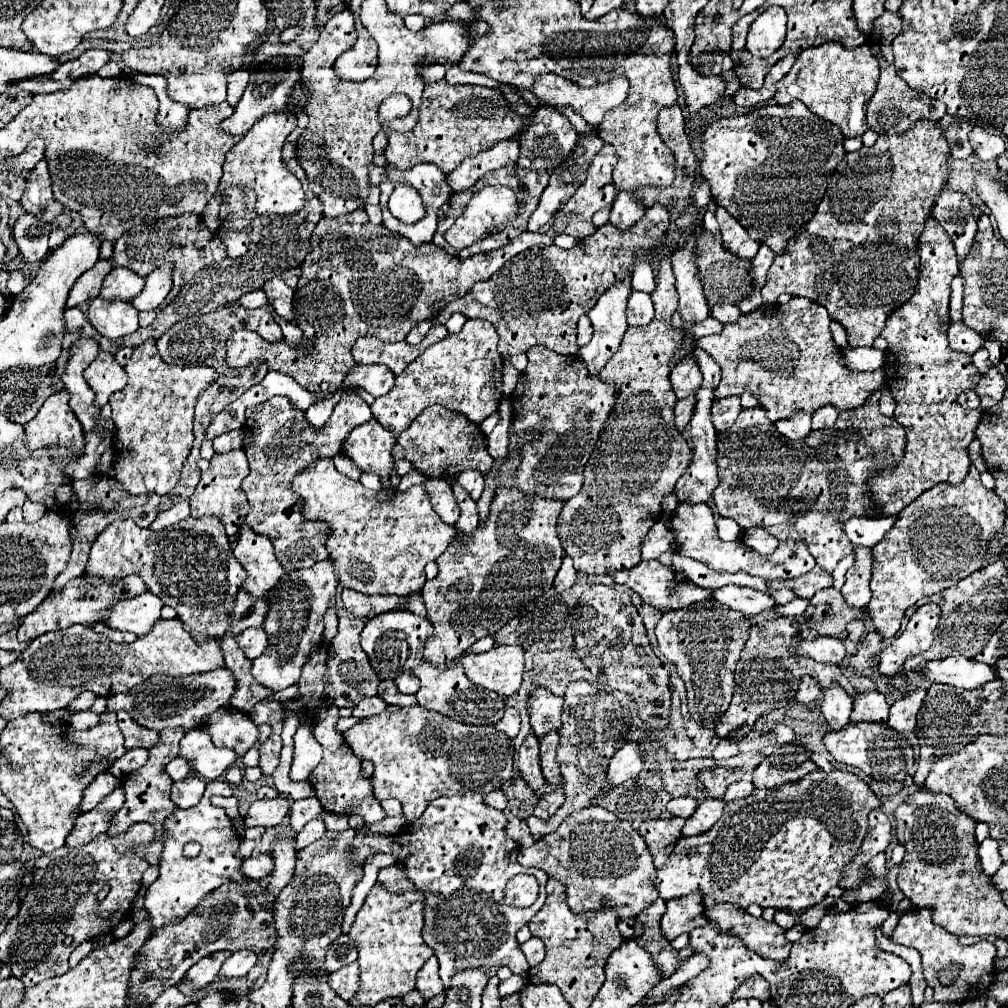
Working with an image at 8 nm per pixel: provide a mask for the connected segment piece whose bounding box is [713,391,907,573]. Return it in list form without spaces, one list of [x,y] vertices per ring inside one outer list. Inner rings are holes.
[[[881,391],[871,393],[871,399],[867,399],[863,407],[843,411],[835,429],[813,431],[803,441],[787,441],[787,437],[767,421],[763,409],[743,409],[733,423],[733,429],[717,435],[719,485],[713,493],[717,513],[735,519],[741,529],[761,527],[779,541],[803,541],[817,565],[827,573],[833,573],[837,563],[853,551],[853,545],[843,531],[845,521],[851,517],[881,517],[867,481],[885,467],[895,467],[905,453],[905,429],[895,419],[881,415],[879,399]]]

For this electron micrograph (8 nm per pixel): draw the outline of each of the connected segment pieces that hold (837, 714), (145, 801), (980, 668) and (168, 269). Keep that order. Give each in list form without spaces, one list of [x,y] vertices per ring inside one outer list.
[[[831,685],[823,693],[821,711],[831,729],[843,729],[849,723],[849,715],[853,709],[853,697],[847,695],[841,685]]]
[[[165,729],[165,747],[153,747],[149,753],[147,763],[133,771],[121,785],[125,789],[125,805],[119,813],[115,813],[115,817],[111,819],[111,827],[109,827],[109,835],[117,837],[119,833],[125,833],[131,825],[135,823],[151,823],[155,829],[161,829],[163,821],[177,809],[175,803],[169,799],[169,791],[171,791],[171,777],[165,773],[165,765],[175,757],[175,749],[179,749],[179,741],[185,735],[185,729],[175,729],[175,731],[167,731]]]
[[[947,657],[941,661],[929,661],[927,665],[915,671],[929,683],[945,683],[961,689],[977,689],[979,685],[995,679],[993,667],[967,657]]]
[[[161,265],[151,275],[145,277],[145,289],[131,303],[137,311],[157,309],[173,285],[173,265]]]

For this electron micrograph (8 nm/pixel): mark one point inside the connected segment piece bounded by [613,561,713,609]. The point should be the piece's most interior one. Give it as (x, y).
(654, 582)

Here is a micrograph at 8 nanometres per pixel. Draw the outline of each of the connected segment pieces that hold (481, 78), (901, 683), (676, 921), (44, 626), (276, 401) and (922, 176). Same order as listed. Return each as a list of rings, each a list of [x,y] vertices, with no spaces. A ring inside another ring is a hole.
[[[449,65],[449,67],[447,67],[445,81],[447,81],[449,85],[469,83],[469,85],[483,85],[483,87],[491,87],[491,89],[499,89],[499,87],[501,87],[501,83],[497,83],[497,81],[485,77],[485,75],[475,75],[475,73],[461,71],[457,65]]]
[[[927,603],[927,605],[919,607],[911,615],[907,629],[899,637],[895,637],[895,641],[881,653],[879,671],[891,681],[891,687],[901,689],[907,685],[901,675],[903,661],[907,657],[919,655],[931,647],[933,631],[939,621],[939,613],[941,613],[941,609],[935,603]]]
[[[699,893],[667,901],[667,913],[661,917],[661,929],[667,941],[673,941],[681,933],[689,933],[703,925],[707,925],[707,919],[703,917],[703,903]]]
[[[83,575],[83,577],[77,577],[77,579],[71,579],[67,583],[67,587],[63,587],[59,593],[55,595],[49,595],[43,605],[39,605],[39,609],[35,609],[35,613],[29,613],[21,625],[17,627],[17,635],[19,635],[19,641],[33,641],[35,637],[43,635],[43,633],[49,633],[49,631],[57,631],[57,629],[65,629],[65,627],[71,627],[75,623],[81,623],[81,625],[93,625],[95,621],[105,621],[107,619],[107,609],[111,605],[115,605],[115,601],[121,601],[121,599],[127,599],[127,597],[137,597],[141,593],[147,591],[147,587],[143,585],[141,577],[137,575],[131,575],[131,577],[123,577],[119,579],[117,583],[109,585],[109,583],[101,583],[101,585],[91,585],[93,579]]]
[[[345,393],[343,399],[337,403],[333,415],[321,429],[311,427],[305,419],[305,413],[295,409],[291,401],[287,401],[287,397],[271,397],[269,401],[247,409],[247,421],[243,425],[243,449],[247,453],[251,473],[245,477],[241,489],[249,499],[251,511],[245,523],[255,533],[265,535],[273,541],[277,559],[287,571],[307,569],[319,561],[329,559],[325,541],[331,529],[327,521],[307,521],[303,517],[303,501],[299,501],[299,497],[295,497],[295,493],[291,493],[289,489],[295,473],[299,473],[299,469],[305,469],[319,457],[339,455],[343,449],[343,441],[347,439],[351,429],[363,425],[369,419],[373,419],[371,409],[357,393]]]
[[[917,121],[905,135],[881,135],[873,147],[847,153],[831,175],[827,193],[813,219],[805,225],[805,231],[789,239],[785,255],[775,257],[767,273],[767,283],[761,289],[763,303],[777,303],[781,293],[807,297],[823,305],[831,319],[847,329],[849,347],[871,347],[885,327],[885,319],[903,305],[917,287],[917,241],[925,219],[931,215],[933,199],[947,181],[947,157],[949,145],[941,127],[933,121]]]

